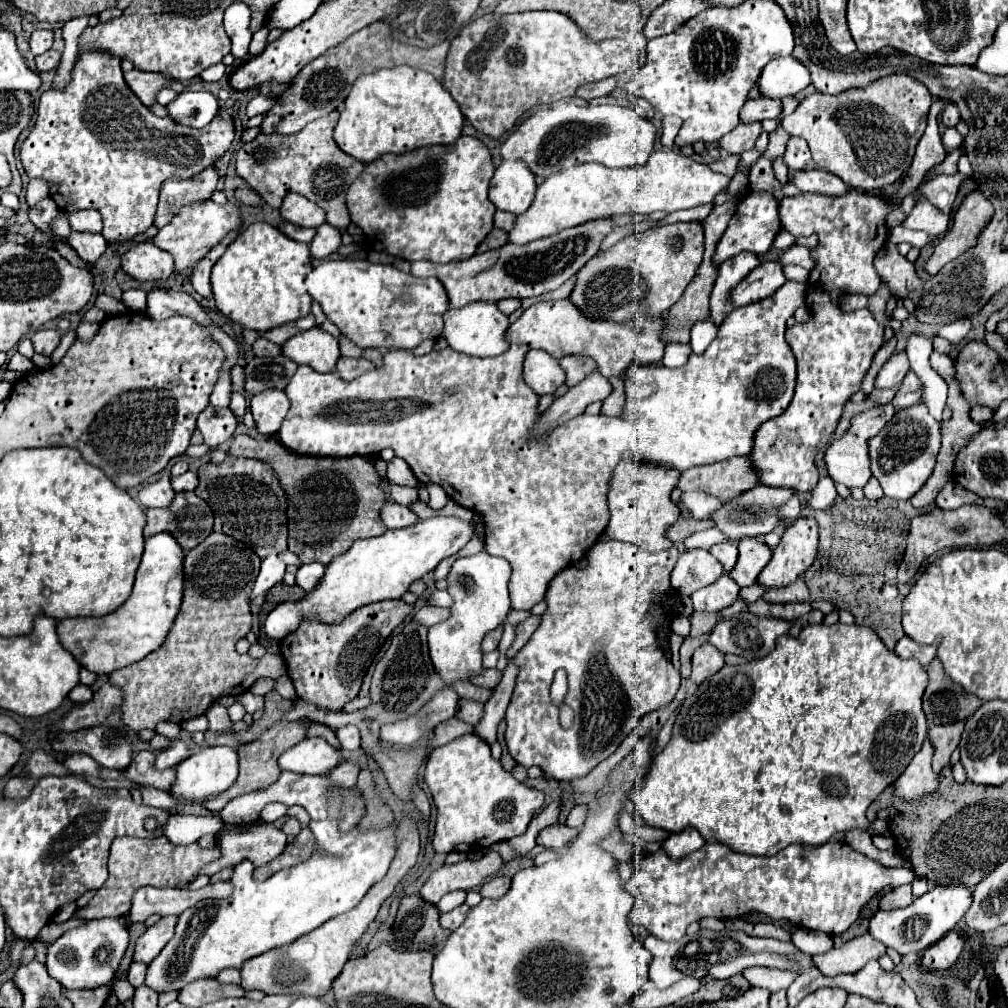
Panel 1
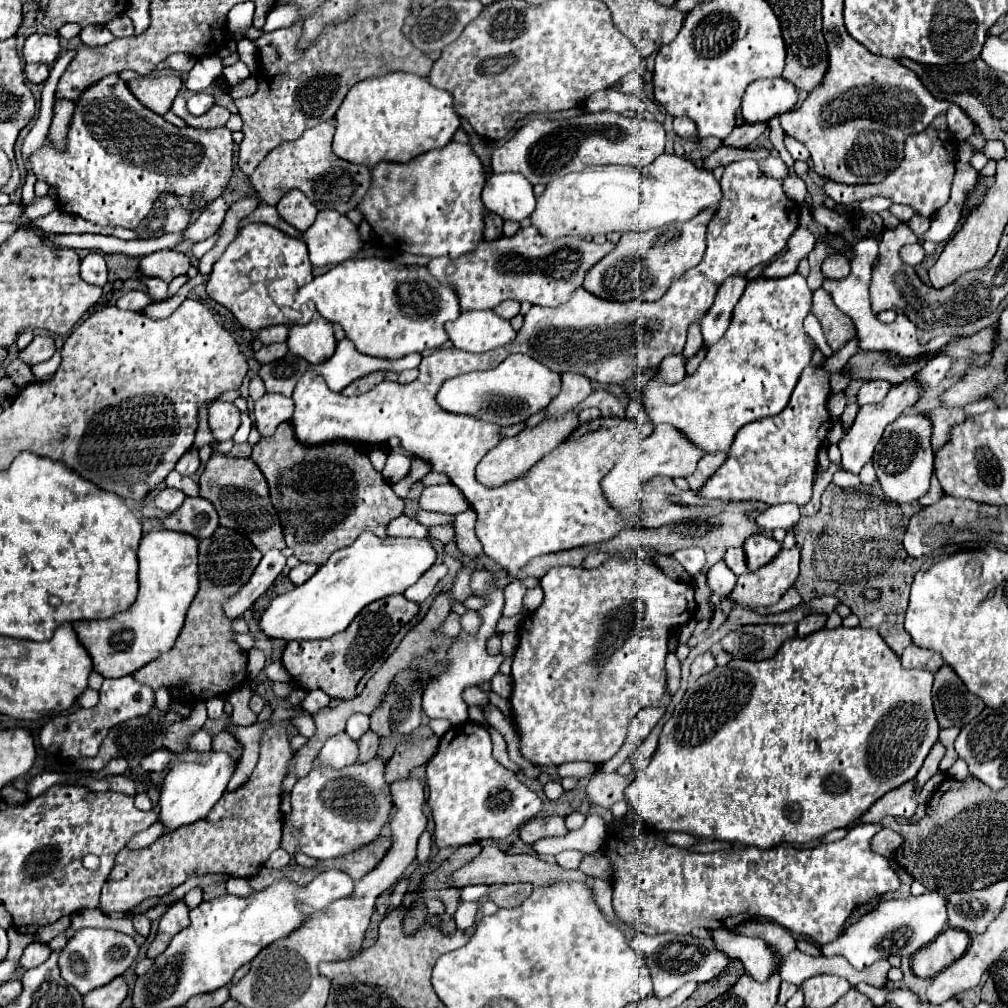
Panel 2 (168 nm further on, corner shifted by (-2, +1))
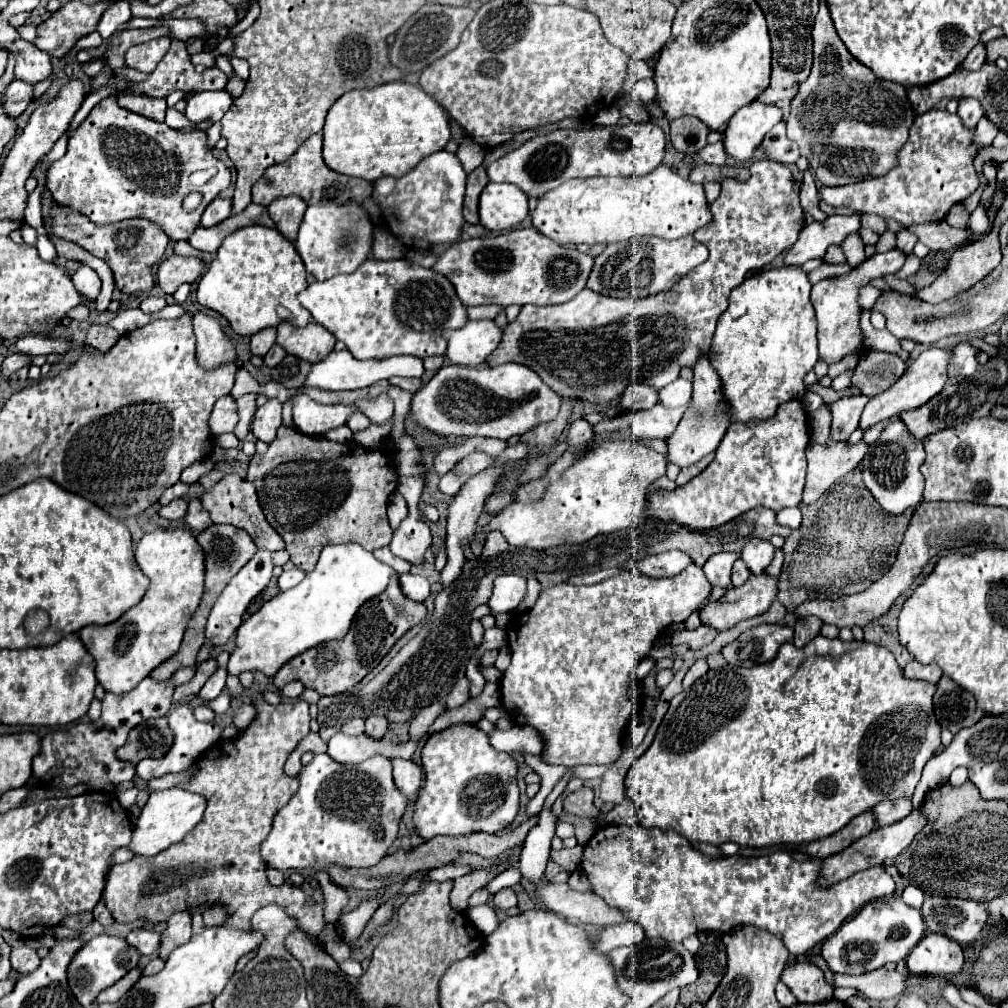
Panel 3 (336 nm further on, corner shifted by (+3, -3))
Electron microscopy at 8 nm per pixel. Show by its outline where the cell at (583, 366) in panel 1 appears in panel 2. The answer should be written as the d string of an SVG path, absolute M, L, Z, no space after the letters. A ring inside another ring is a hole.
M563 373L563 389L561 393L547 405L545 409L545 419L553 417L563 417L567 411L575 409L583 399L587 399L593 391L591 379L585 375L573 375L573 373Z

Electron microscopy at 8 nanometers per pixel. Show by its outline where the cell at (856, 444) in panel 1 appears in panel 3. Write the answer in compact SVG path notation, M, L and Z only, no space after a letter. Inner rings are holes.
M932 347L928 351L924 351L914 363L912 367L908 367L908 371L890 387L886 389L884 393L872 397L872 401L866 405L862 417L860 417L860 429L862 433L866 433L872 425L892 417L892 415L898 415L906 409L916 409L920 405L924 405L926 401L930 401L934 395L938 395L944 387L944 383L948 381L948 375L946 375L946 365L948 365L948 357L950 357L950 351L946 349L940 349L940 347Z

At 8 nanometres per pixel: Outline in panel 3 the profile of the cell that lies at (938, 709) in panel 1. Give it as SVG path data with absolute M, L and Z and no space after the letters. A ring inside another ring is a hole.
M942 677L936 687L934 715L942 729L958 733L984 717L984 711L978 709L974 695L956 685L950 677Z

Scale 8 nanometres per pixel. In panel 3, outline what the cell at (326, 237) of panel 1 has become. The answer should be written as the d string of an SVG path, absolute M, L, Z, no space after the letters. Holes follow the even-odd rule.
M358 203L348 205L310 205L298 231L296 251L300 253L306 271L318 281L330 279L336 273L356 271L368 257L372 245L372 223Z

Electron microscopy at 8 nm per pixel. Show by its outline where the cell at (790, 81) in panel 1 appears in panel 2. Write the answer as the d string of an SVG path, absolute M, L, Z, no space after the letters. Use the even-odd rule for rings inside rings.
M779 79L753 81L741 103L743 121L749 125L769 123L775 115L787 113L797 103L797 91L791 83Z

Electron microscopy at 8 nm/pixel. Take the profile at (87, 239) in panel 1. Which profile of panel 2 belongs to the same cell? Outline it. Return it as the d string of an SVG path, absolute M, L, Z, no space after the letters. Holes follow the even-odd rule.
M89 253L83 261L81 261L81 279L103 287L107 281L107 267L105 267L105 259L99 253Z

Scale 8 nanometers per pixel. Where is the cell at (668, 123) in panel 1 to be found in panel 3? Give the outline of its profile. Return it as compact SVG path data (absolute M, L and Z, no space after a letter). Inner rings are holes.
M680 117L670 123L670 139L676 151L694 155L706 145L708 129L696 117Z

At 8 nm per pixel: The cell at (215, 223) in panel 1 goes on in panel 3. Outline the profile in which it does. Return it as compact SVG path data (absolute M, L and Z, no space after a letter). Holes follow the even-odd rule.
M216 197L216 199L206 207L200 225L206 227L206 229L218 225L220 221L224 221L224 219L230 217L230 209L232 209L232 201L230 201L230 199L220 199L220 197Z

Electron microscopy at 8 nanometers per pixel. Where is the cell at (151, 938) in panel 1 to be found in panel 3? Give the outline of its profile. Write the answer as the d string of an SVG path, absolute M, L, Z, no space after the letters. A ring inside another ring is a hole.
M180 911L180 913L174 913L168 921L168 927L162 931L162 941L160 941L160 949L158 949L158 957L166 961L168 953L186 943L192 935L192 929L190 929L190 913L188 911Z

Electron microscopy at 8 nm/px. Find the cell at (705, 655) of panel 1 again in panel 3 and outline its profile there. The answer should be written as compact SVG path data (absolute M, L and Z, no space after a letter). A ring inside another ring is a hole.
M696 659L696 663L688 669L684 677L684 687L690 687L698 677L702 677L708 671L708 661L706 659Z

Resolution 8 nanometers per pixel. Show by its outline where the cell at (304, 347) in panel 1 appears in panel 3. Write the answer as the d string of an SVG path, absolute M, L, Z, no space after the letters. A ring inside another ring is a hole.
M314 321L302 329L294 327L292 323L278 325L278 345L282 345L286 353L308 363L318 363L324 359L334 349L334 343L336 337Z

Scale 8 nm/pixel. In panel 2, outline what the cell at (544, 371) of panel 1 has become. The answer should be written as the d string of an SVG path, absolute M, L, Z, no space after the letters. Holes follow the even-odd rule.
M509 355L499 367L489 371L471 371L463 375L449 377L435 399L441 409L449 413L463 413L479 417L481 421L491 421L499 427L509 427L527 421L531 415L545 409L553 397L561 391L561 375L549 371L543 363L531 359L529 355Z

